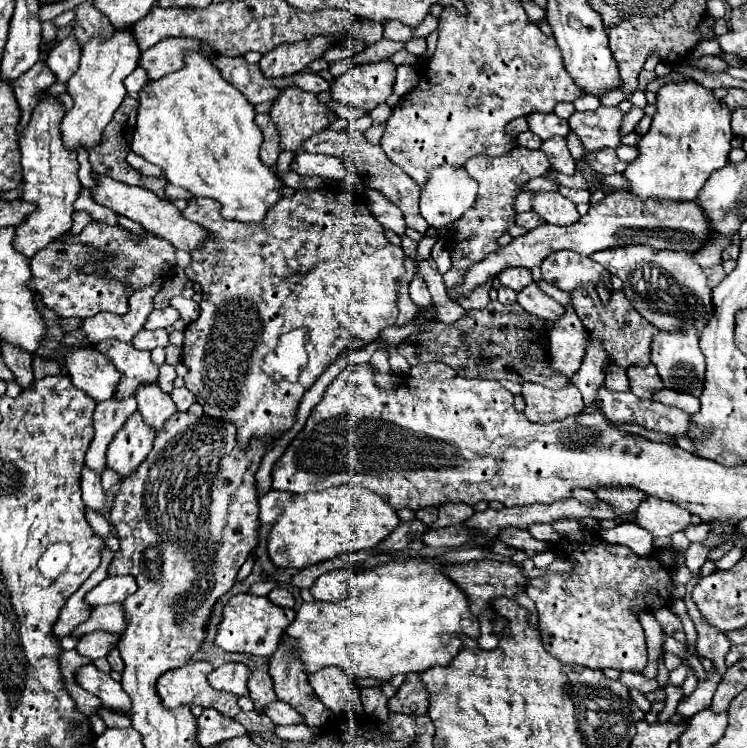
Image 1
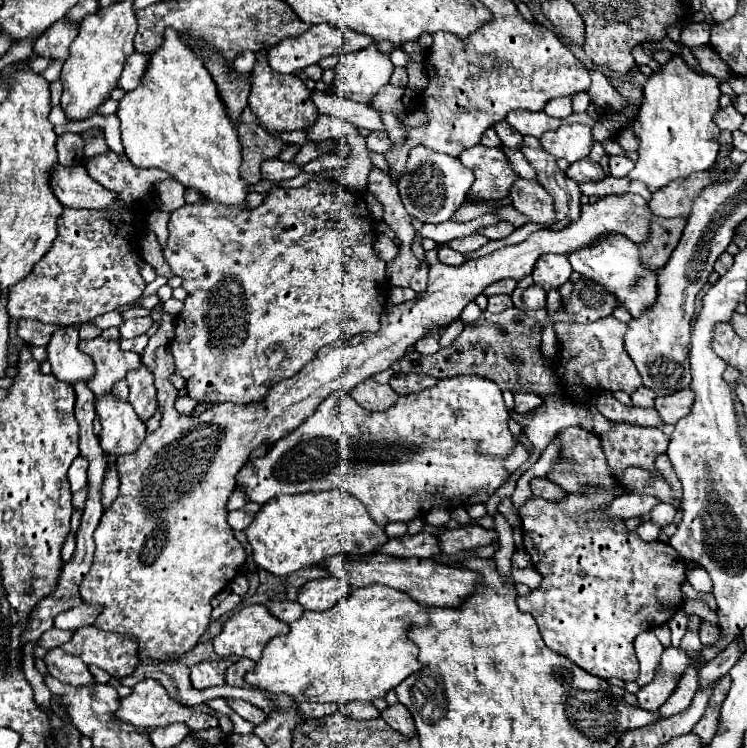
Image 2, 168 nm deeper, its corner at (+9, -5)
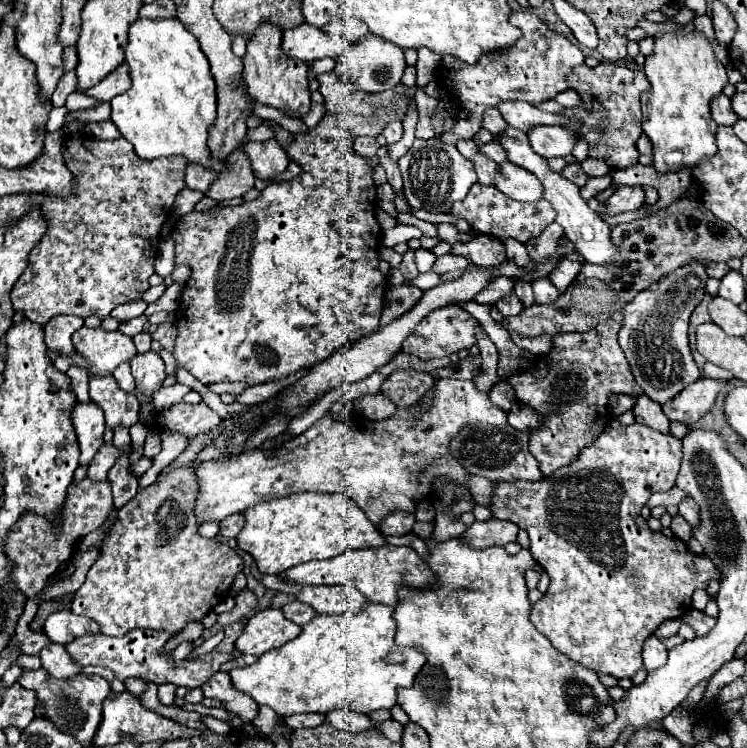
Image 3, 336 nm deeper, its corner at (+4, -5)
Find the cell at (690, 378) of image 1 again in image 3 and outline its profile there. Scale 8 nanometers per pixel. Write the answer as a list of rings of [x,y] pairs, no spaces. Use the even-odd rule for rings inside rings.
[[[696,260],[660,278],[622,308],[624,322],[618,332],[618,342],[632,366],[636,382],[644,388],[646,396],[660,404],[672,400],[700,378],[700,370],[690,352],[688,324],[694,308],[706,294],[706,282],[706,262]]]

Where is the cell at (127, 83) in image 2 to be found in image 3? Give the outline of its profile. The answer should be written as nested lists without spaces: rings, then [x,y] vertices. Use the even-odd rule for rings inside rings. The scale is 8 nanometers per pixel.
[[[120,64],[112,74],[108,74],[102,82],[98,82],[96,86],[88,88],[86,94],[88,96],[94,96],[98,100],[106,100],[110,102],[114,96],[118,94],[124,94],[128,88],[132,86],[132,80],[130,80],[130,72],[128,72],[128,64]]]

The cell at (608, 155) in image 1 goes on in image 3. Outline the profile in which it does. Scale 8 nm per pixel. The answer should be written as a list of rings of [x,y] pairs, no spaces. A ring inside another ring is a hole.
[[[574,162],[574,164],[568,164],[564,170],[562,170],[562,176],[566,176],[568,180],[572,180],[576,186],[584,186],[586,184],[586,180],[590,178],[584,170],[582,170],[582,166],[578,164],[578,162]]]

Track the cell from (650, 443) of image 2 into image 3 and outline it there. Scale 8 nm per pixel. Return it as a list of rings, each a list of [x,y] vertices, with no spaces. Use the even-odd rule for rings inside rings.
[[[616,418],[598,440],[580,456],[540,482],[500,482],[492,496],[492,514],[516,522],[530,536],[534,560],[548,572],[548,592],[532,604],[532,624],[566,656],[598,674],[632,678],[642,668],[644,640],[666,620],[682,618],[692,610],[692,592],[706,588],[712,578],[722,578],[712,560],[694,556],[678,538],[652,532],[640,516],[646,500],[660,490],[670,490],[682,460],[682,442],[672,434],[660,434],[646,424],[624,426]]]

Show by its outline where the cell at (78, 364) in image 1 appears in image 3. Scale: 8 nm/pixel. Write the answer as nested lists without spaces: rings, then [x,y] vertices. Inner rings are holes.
[[[56,316],[44,326],[44,342],[48,350],[54,350],[58,356],[74,356],[76,350],[72,346],[70,336],[84,326],[84,320],[80,316]]]

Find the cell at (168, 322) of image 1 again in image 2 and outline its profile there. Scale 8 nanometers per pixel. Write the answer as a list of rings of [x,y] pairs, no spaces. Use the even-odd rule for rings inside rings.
[[[131,318],[119,326],[119,334],[121,338],[135,338],[139,334],[145,334],[151,324],[153,324],[151,318]]]

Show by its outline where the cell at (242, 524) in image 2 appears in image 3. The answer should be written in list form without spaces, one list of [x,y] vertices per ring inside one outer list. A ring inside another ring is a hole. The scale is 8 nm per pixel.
[[[232,514],[220,522],[220,534],[224,538],[236,538],[244,528],[244,514]]]

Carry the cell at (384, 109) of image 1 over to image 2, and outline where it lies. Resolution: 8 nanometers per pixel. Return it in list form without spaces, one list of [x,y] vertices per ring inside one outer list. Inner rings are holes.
[[[373,132],[367,136],[367,146],[371,152],[377,152],[377,154],[385,154],[389,148],[391,148],[391,142],[387,138],[387,134],[383,132]]]

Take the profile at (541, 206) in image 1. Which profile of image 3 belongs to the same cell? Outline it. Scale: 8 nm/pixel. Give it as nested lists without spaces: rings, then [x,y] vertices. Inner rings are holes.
[[[512,162],[500,164],[500,172],[496,174],[494,186],[504,192],[508,198],[518,202],[538,202],[542,200],[542,184],[536,176],[524,168],[516,168]]]

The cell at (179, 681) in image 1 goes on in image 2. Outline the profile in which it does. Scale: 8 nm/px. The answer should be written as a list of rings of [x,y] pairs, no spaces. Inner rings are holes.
[[[151,678],[139,682],[137,686],[133,686],[129,696],[119,698],[119,708],[115,712],[115,718],[121,720],[121,722],[127,722],[127,724],[133,724],[135,728],[141,728],[145,732],[151,732],[151,730],[155,730],[159,726],[169,726],[169,724],[175,724],[175,722],[181,722],[181,724],[189,726],[189,730],[205,730],[205,728],[217,726],[215,716],[203,714],[203,712],[199,712],[195,708],[187,708],[187,706],[171,700],[167,696],[167,690],[157,680],[151,680]]]

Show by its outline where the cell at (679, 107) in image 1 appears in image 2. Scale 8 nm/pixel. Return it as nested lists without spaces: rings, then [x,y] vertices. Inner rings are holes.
[[[673,58],[671,62],[663,64],[659,72],[653,72],[649,76],[649,80],[643,86],[643,92],[645,92],[643,106],[639,116],[633,122],[633,130],[641,140],[641,148],[639,148],[639,160],[635,164],[635,170],[629,172],[629,178],[645,182],[645,186],[651,192],[657,192],[659,188],[667,186],[675,178],[685,178],[693,172],[701,172],[713,166],[717,158],[717,150],[719,150],[719,144],[717,144],[719,128],[713,122],[713,116],[719,110],[719,96],[721,96],[719,80],[703,72],[701,68],[687,66],[683,58]]]

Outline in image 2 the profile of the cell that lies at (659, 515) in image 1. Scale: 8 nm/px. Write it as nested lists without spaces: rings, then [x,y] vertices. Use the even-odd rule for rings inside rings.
[[[661,502],[661,504],[657,504],[657,506],[649,512],[649,518],[651,518],[651,520],[655,520],[655,522],[659,522],[659,524],[661,524],[661,528],[663,528],[665,524],[673,522],[675,512],[677,512],[677,508],[675,508],[675,506]]]

